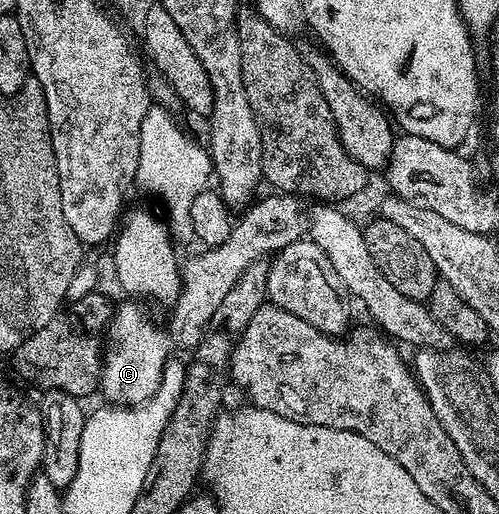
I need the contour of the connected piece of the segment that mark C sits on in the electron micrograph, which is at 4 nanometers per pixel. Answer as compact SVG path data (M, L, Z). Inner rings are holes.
M124 299L112 311L112 320L108 322L106 334L106 348L102 354L102 368L100 370L99 388L104 389L109 402L117 405L143 405L158 391L164 378L164 365L173 356L172 348L176 341L164 329L159 329L150 318L144 314L145 306L132 299Z

